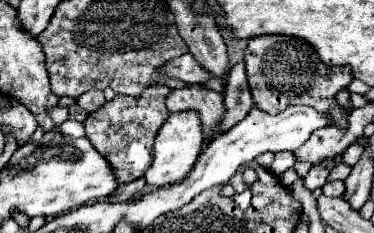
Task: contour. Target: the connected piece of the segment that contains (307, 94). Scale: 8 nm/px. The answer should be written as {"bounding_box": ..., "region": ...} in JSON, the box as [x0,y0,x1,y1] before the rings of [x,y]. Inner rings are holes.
{"bounding_box":[244,35,352,127],"region":[[[264,35],[250,39],[244,51],[244,63],[254,105],[260,111],[276,115],[288,105],[310,105],[316,111],[330,113],[334,125],[346,127],[348,115],[334,101],[334,95],[352,81],[350,67],[328,67],[318,59],[316,51],[308,43],[286,35]]]}

